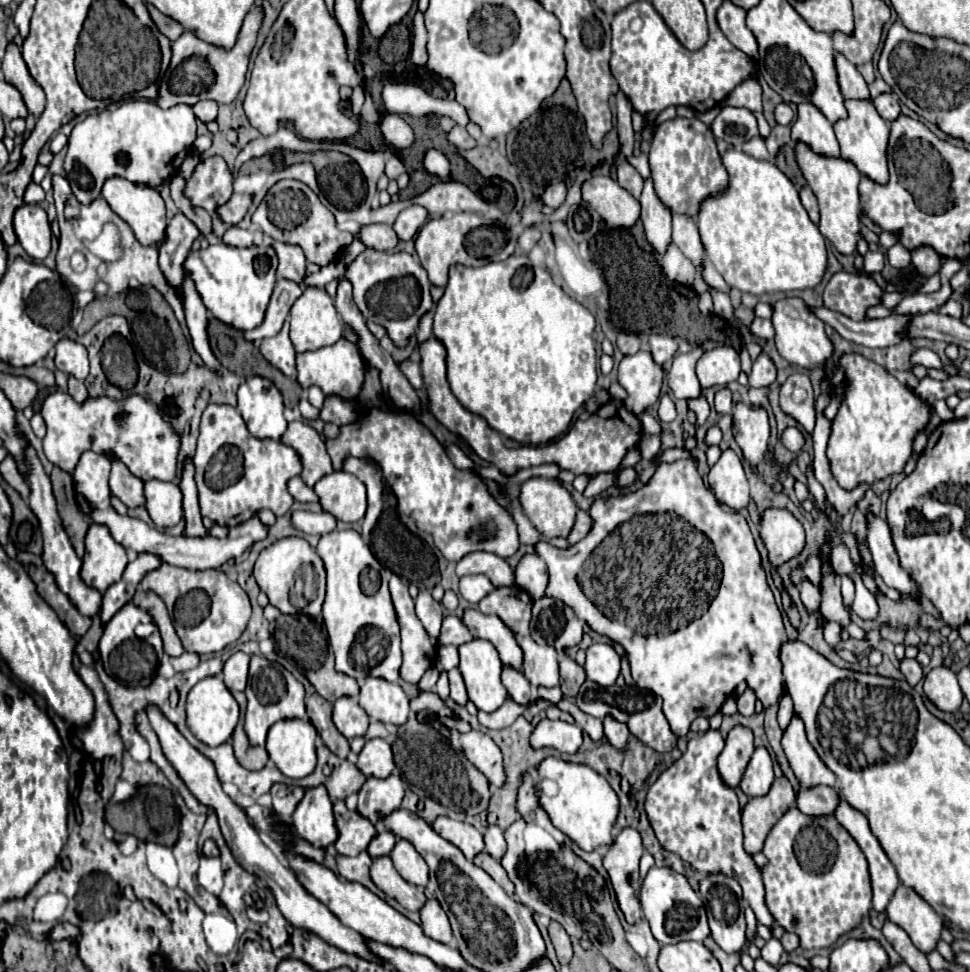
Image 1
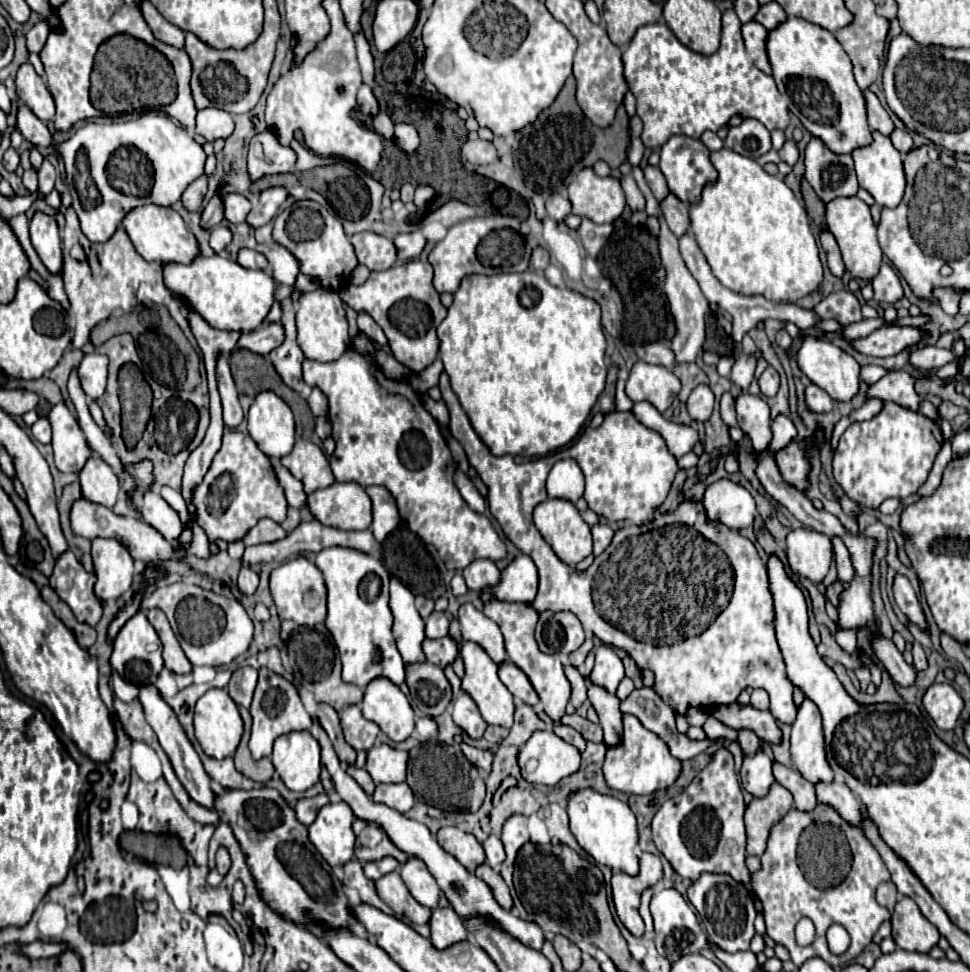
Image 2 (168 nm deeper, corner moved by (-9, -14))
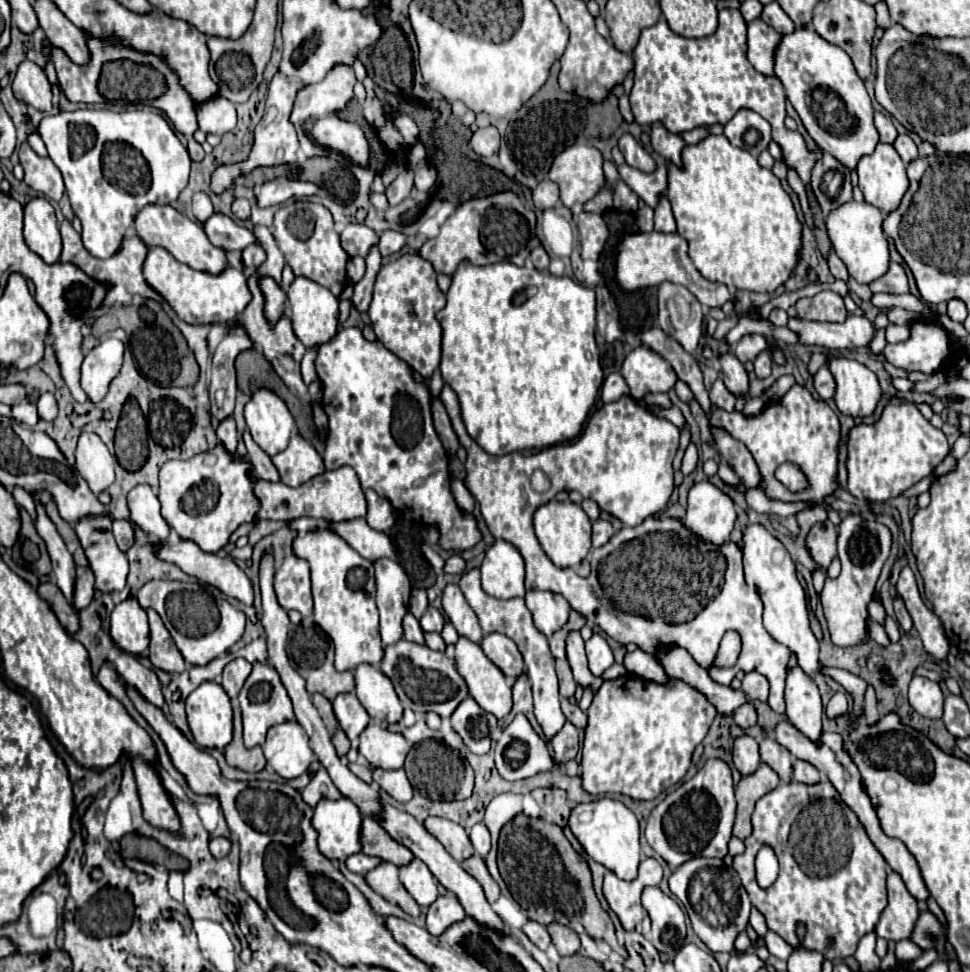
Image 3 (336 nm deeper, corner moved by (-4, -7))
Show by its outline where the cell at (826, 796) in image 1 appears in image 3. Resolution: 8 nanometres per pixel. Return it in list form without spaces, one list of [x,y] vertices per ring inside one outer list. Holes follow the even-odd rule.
[[[764,737],[758,745],[760,745],[760,759],[768,763],[782,781],[790,781],[790,775],[792,775],[790,751],[786,747],[780,747],[780,743],[776,743],[776,739],[772,737]]]

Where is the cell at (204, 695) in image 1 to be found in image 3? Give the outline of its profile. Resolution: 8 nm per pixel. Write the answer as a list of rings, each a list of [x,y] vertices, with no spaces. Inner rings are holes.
[[[202,683],[186,699],[188,725],[200,747],[220,749],[232,741],[232,705],[218,683]]]

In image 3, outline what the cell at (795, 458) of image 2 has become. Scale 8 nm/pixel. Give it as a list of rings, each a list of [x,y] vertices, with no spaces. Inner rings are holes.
[[[794,385],[786,395],[766,403],[766,407],[756,417],[746,417],[740,411],[724,411],[714,409],[710,417],[710,425],[726,429],[734,439],[742,441],[752,453],[758,469],[760,469],[760,489],[768,499],[778,499],[784,503],[806,503],[808,509],[822,505],[826,497],[834,495],[838,487],[838,445],[840,445],[840,421],[836,413],[822,401],[814,399],[812,393]],[[782,463],[796,463],[806,473],[810,487],[800,493],[790,493],[776,477],[774,471]]]

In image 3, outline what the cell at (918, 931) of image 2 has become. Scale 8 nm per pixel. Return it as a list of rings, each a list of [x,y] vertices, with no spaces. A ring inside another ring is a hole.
[[[896,871],[888,873],[888,905],[882,911],[880,923],[874,933],[886,941],[908,939],[910,931],[918,919],[916,899],[904,887],[904,881]]]

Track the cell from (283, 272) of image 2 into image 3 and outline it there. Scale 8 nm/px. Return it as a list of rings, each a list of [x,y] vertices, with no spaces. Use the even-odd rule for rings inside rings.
[[[212,213],[204,221],[204,233],[208,241],[222,251],[242,251],[246,245],[256,243],[256,237],[246,227],[238,225],[224,213]]]

